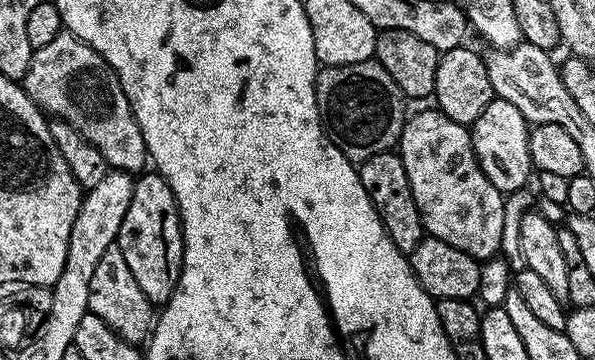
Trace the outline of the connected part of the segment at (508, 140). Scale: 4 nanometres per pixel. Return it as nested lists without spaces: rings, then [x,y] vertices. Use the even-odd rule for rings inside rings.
[[[496,97],[471,125],[475,157],[483,173],[487,173],[487,181],[491,181],[491,185],[495,185],[495,189],[502,193],[522,190],[527,184],[525,182],[528,181],[529,174],[530,179],[534,174],[529,144],[530,130],[531,125],[525,120],[523,113],[519,113],[519,109],[511,105],[511,101],[503,101]]]

